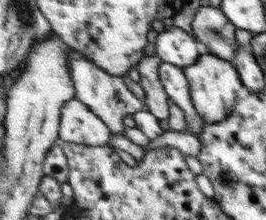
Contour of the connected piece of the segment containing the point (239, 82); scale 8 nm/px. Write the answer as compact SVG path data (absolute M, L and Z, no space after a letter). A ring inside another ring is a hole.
M209 51L200 57L198 64L186 68L191 81L192 97L198 113L203 115L207 123L222 123L234 115L236 103L240 97L248 96L250 90L244 85L240 70L232 61L226 61Z

